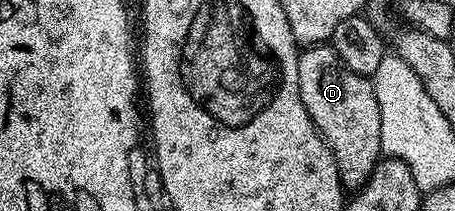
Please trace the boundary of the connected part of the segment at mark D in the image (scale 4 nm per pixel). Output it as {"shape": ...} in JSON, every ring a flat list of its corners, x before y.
{"shape":[[330,43,312,44,299,53,297,82,301,102,323,135,333,158,337,162,339,177,344,189,357,190,369,178,381,158,381,110,377,102,374,83,359,76,339,63,339,56]]}

